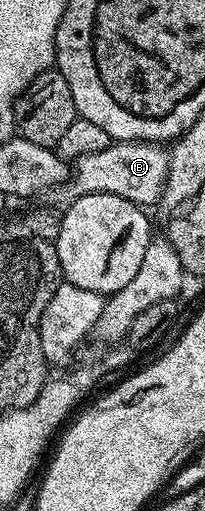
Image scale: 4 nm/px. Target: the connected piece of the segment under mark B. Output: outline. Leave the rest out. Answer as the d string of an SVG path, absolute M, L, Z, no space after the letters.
M143 139L113 141L101 152L75 160L68 178L58 188L58 194L64 201L80 199L83 195L117 195L137 205L159 204L168 180L169 156L169 148L158 143L145 143Z

